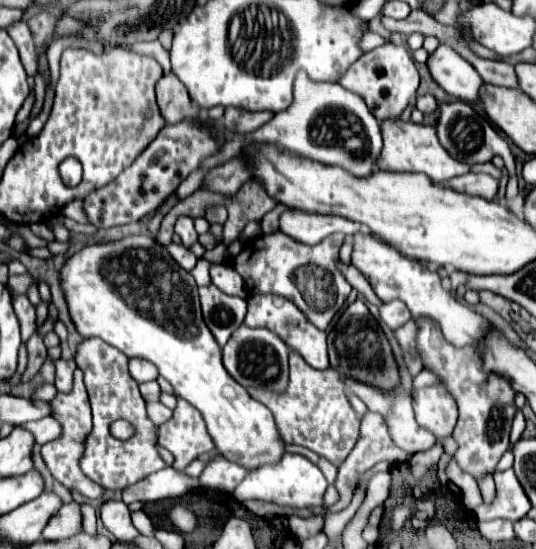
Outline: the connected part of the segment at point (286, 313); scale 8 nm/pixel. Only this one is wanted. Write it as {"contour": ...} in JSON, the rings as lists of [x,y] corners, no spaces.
{"contour":[[[267,294],[267,296],[249,296],[249,310],[245,316],[245,324],[251,328],[269,328],[273,330],[277,336],[281,336],[285,340],[287,346],[291,346],[293,350],[297,350],[305,362],[317,370],[327,370],[329,368],[329,358],[327,358],[327,344],[325,344],[325,332],[317,330],[307,318],[305,314],[289,300],[275,296],[275,294]]]}

